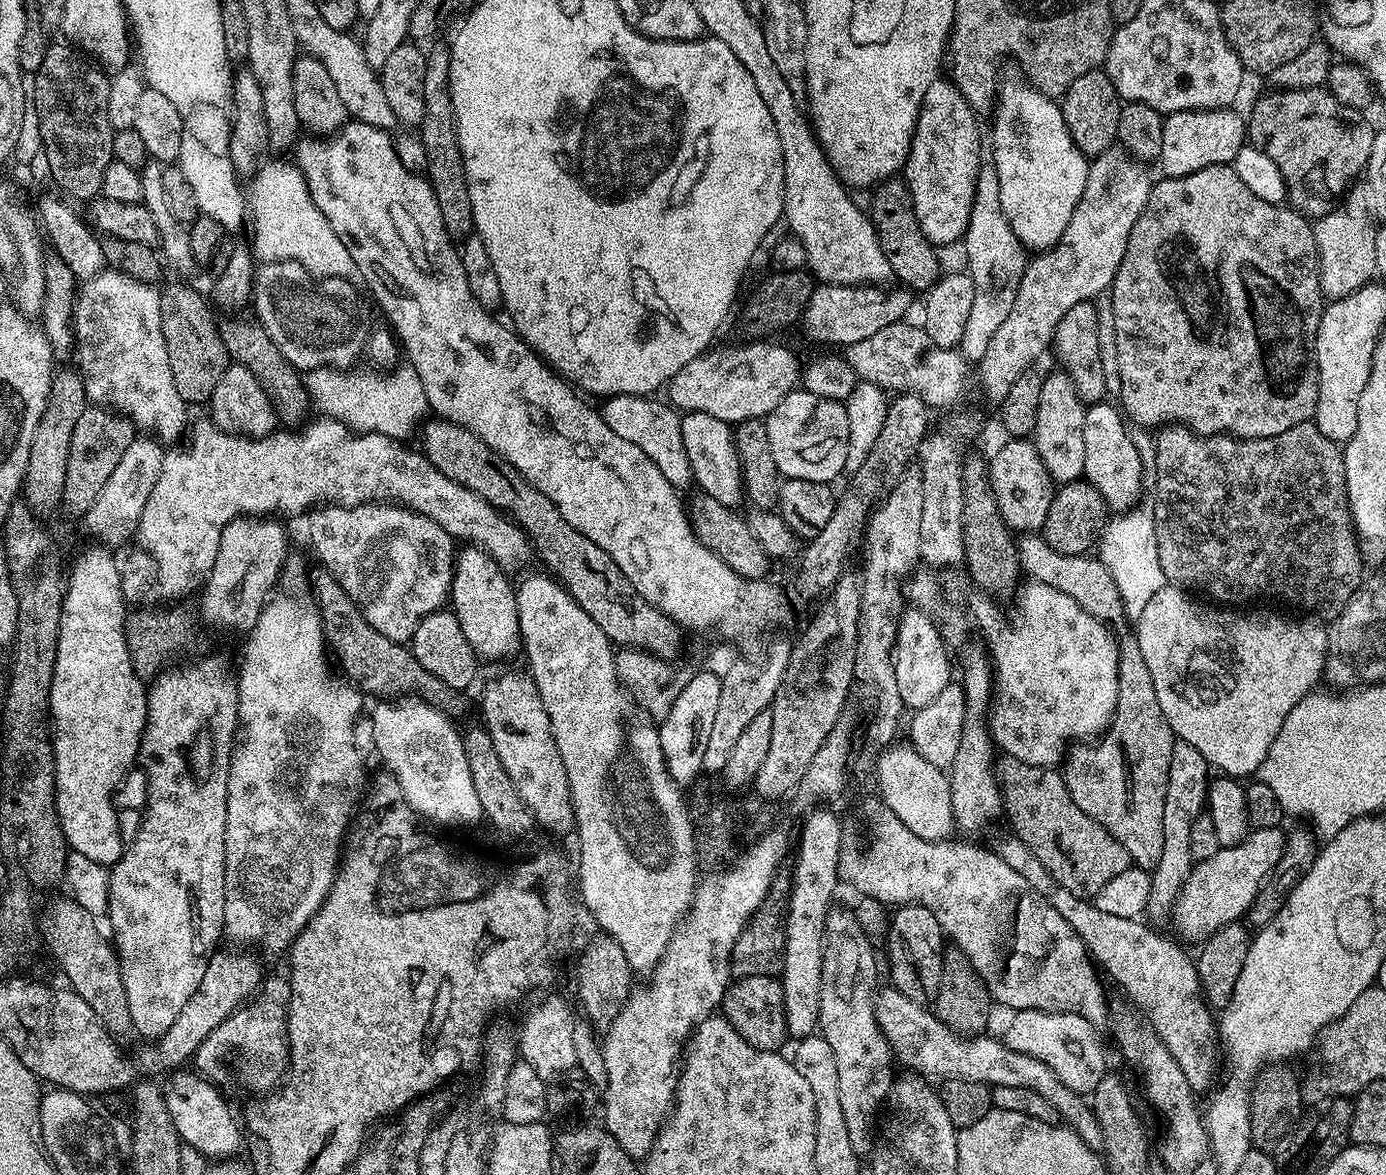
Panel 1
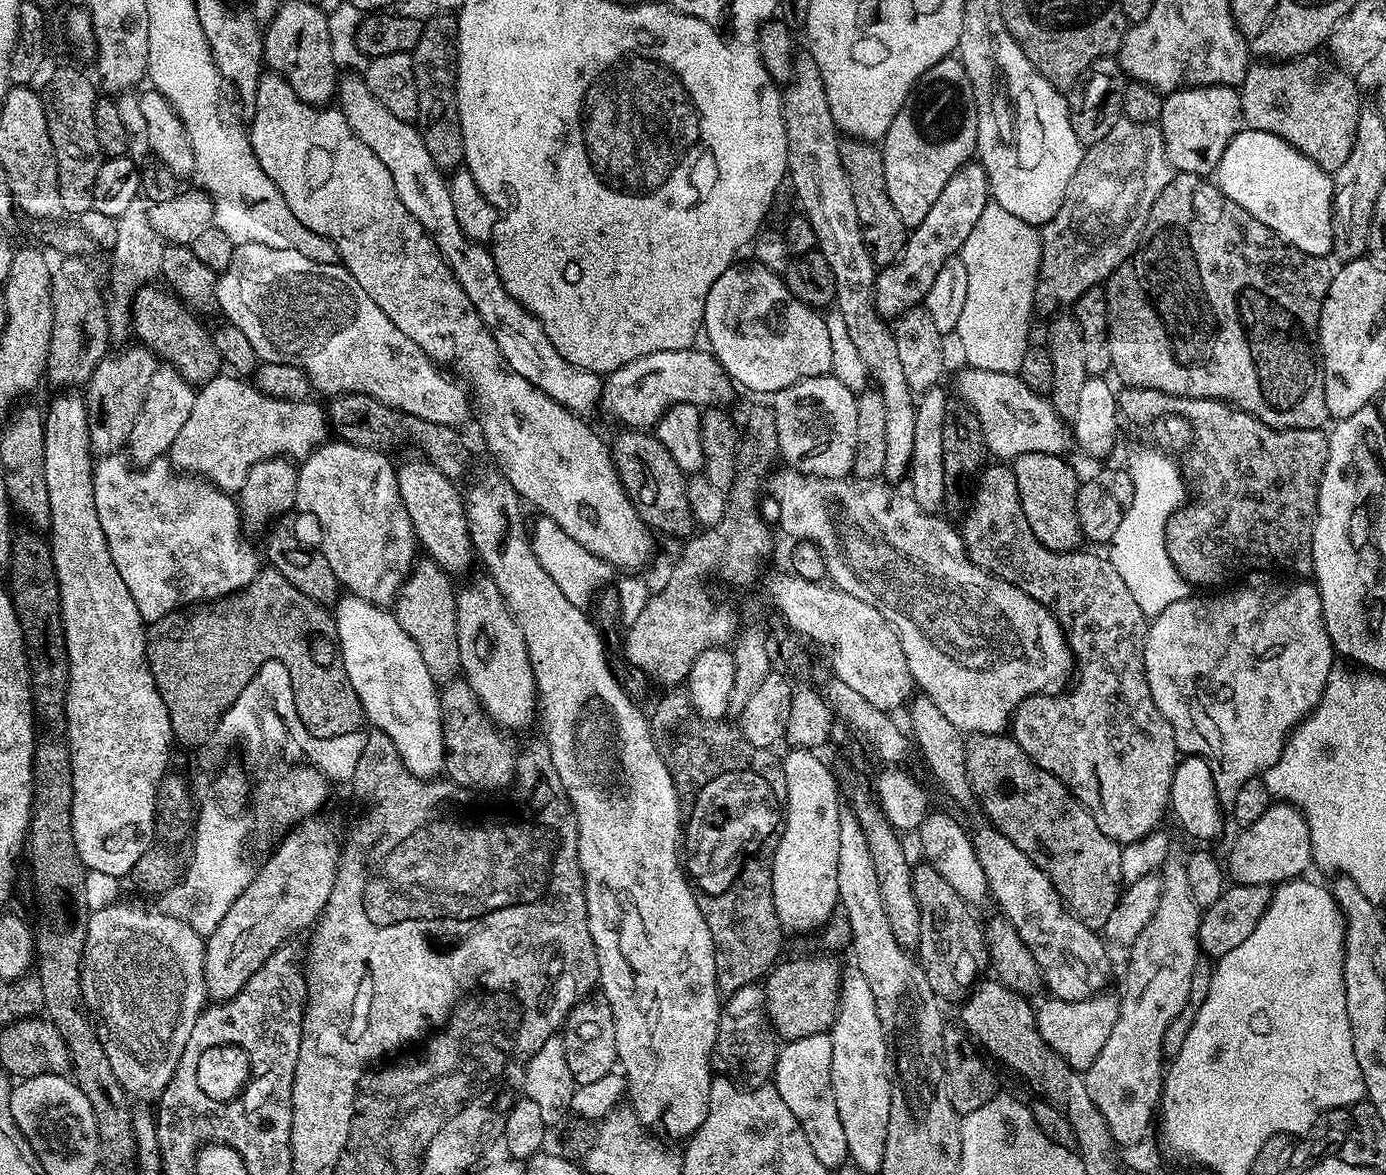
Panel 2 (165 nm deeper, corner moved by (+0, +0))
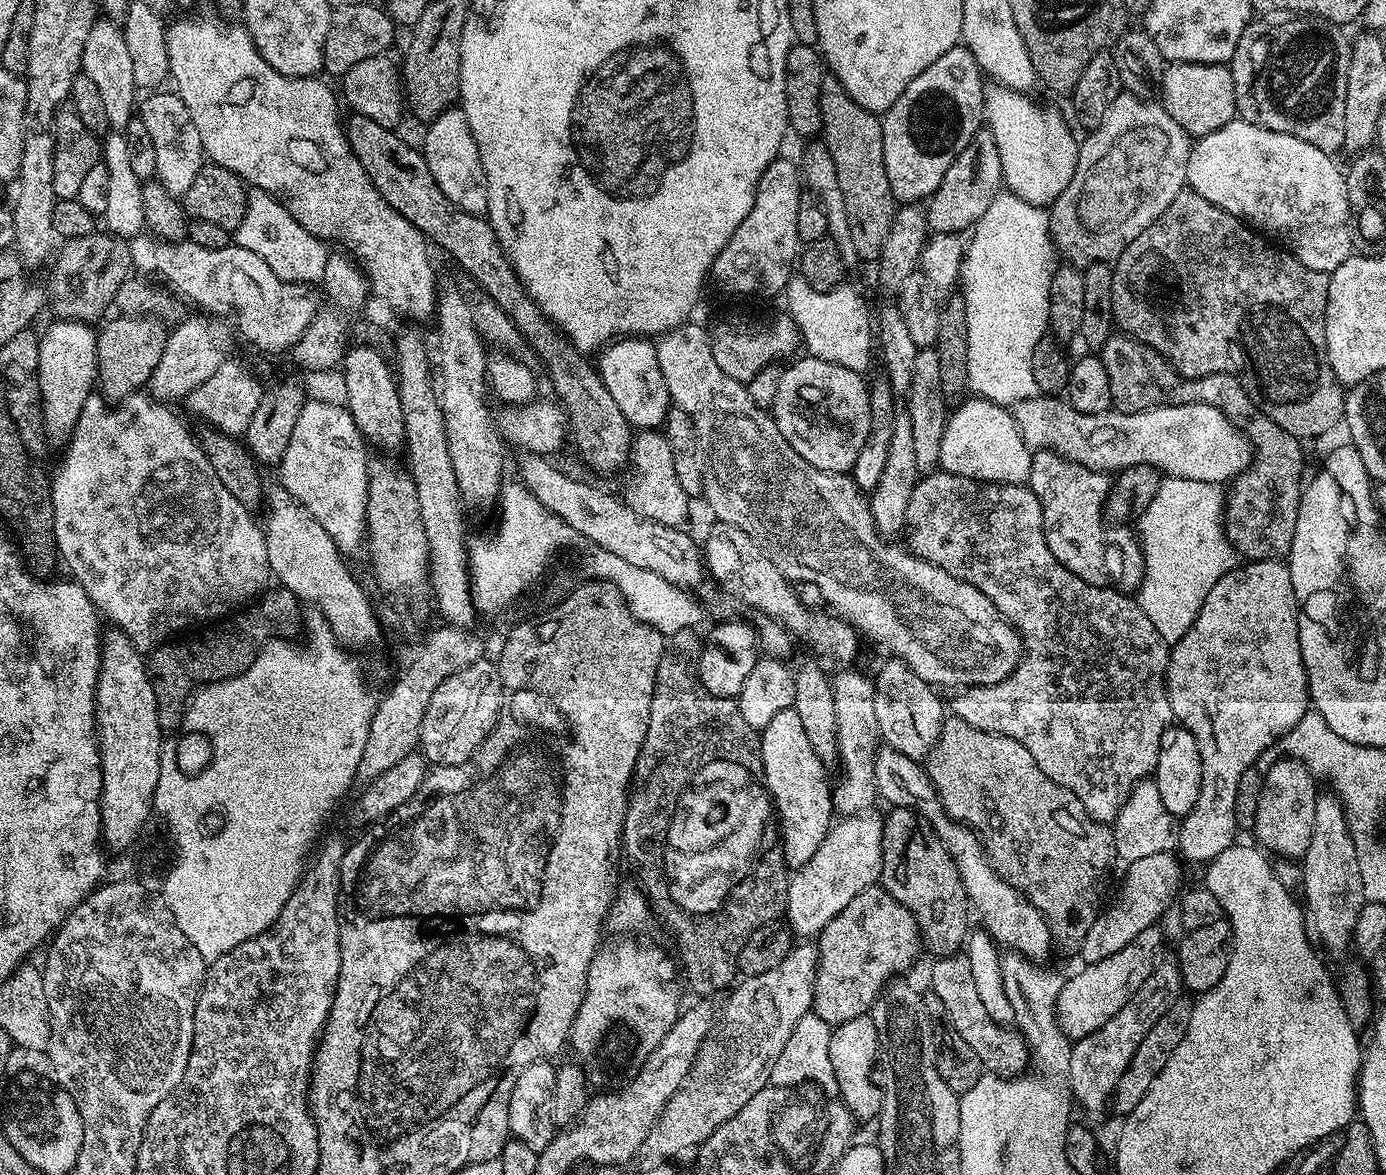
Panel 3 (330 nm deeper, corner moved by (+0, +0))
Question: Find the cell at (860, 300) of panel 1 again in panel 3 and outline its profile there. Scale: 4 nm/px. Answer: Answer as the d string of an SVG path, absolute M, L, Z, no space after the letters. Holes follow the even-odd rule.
M987 130L977 132L976 136L950 162L950 170L946 170L946 178L942 178L942 186L927 201L928 226L933 233L959 232L971 229L986 214L990 202L1004 188L1002 174L1002 158L998 154L998 146ZM965 228L965 229L964 229Z

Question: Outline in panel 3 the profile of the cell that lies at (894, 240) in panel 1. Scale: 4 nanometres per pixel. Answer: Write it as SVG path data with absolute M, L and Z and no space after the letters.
M831 74L825 75L822 82L820 113L822 143L830 150L830 158L834 158L834 170L838 170L838 190L842 190L842 202L846 202L846 218L854 250L861 261L874 262L880 256L882 242L886 242L886 233L898 207L886 174L881 117L858 106L858 102L846 94L846 86Z

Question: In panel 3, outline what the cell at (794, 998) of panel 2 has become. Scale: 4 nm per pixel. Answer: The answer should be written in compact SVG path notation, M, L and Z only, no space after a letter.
M883 886L867 888L850 898L846 910L842 910L842 914L838 914L820 931L818 947L820 965L816 967L812 1012L833 1026L850 1022L850 1018L869 1015L873 1002L880 997L884 987L893 978L903 977L904 971L922 953L920 927L914 922L914 914L910 914L910 910L906 910L906 906L895 900Z

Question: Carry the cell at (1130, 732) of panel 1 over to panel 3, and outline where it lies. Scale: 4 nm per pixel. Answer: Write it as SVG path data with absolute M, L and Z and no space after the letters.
M933 470L921 475L914 486L914 494L910 494L910 502L906 506L906 518L904 519L903 535L908 535L906 547L912 555L922 558L926 562L936 564L942 570L946 570L954 578L965 580L967 584L972 584L994 606L1002 613L1005 620L1017 629L1022 641L1023 652L1020 661L1016 664L1016 669L1010 673L1002 682L997 684L985 684L974 688L964 688L957 691L956 696L950 700L951 715L957 716L962 722L970 722L970 726L981 728L987 732L997 732L1000 736L1014 738L1030 750L1034 762L1058 786L1070 790L1078 802L1090 814L1090 818L1101 822L1115 821L1116 815L1120 813L1120 808L1128 800L1132 793L1132 788L1139 780L1147 780L1156 771L1156 763L1160 757L1162 734L1173 723L1174 717L1170 698L1166 687L1166 677L1168 675L1168 654L1170 651L1169 641L1163 640L1154 630L1154 622L1146 618L1146 610L1142 610L1139 599L1131 595L1117 592L1115 588L1099 588L1093 584L1082 582L1078 574L1070 574L1054 554L1050 554L1050 546L1046 546L1046 534L1044 533L1044 523L1042 522L1042 506L1038 498L1032 493L1032 489L1023 484L985 484L982 480L971 480L965 476L955 476L943 470Z

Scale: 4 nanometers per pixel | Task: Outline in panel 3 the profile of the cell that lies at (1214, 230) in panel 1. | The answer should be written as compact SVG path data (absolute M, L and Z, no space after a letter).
M1185 190L1166 206L1166 210L1155 220L1149 228L1142 230L1126 250L1114 262L1114 294L1112 295L1112 322L1121 333L1133 336L1146 346L1158 350L1162 358L1174 366L1179 376L1193 380L1210 374L1230 374L1239 376L1242 386L1246 386L1246 394L1254 398L1258 410L1269 416L1282 430L1291 436L1305 438L1304 436L1324 436L1331 428L1341 427L1344 419L1345 389L1338 382L1334 370L1328 361L1326 350L1326 302L1328 301L1329 273L1310 270L1302 261L1293 256L1291 252L1275 243L1269 242L1257 229L1239 220L1234 214L1214 206L1214 202L1206 202L1202 194Z

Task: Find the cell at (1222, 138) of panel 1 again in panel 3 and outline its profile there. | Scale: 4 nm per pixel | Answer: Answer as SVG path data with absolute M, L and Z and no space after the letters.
M1169 63L1165 67L1158 96L1170 118L1174 118L1174 122L1178 122L1178 126L1182 126L1182 130L1192 138L1214 134L1214 130L1222 130L1222 126L1238 116L1234 78L1228 64Z

